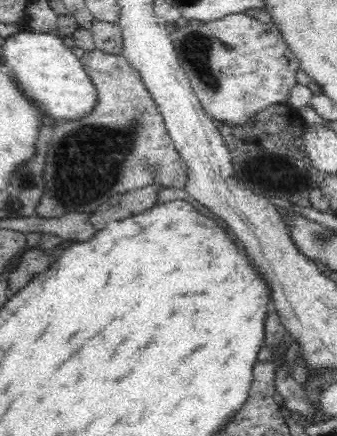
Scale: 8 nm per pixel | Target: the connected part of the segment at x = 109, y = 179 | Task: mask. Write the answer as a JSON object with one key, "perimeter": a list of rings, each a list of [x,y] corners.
{"perimeter":[[[97,48],[87,51],[80,58],[80,61],[82,62],[83,70],[87,73],[87,77],[91,80],[91,83],[94,84],[94,88],[97,90],[98,101],[95,102],[94,109],[91,110],[86,117],[75,120],[75,122],[52,122],[53,126],[55,126],[55,130],[53,131],[53,138],[51,138],[51,142],[49,142],[51,146],[49,146],[49,150],[47,150],[47,158],[45,158],[43,168],[43,181],[47,182],[47,190],[43,190],[42,197],[40,198],[38,205],[35,206],[35,215],[41,219],[56,219],[69,213],[89,215],[99,210],[103,210],[103,208],[115,206],[120,201],[120,197],[123,196],[123,194],[127,191],[132,191],[133,189],[140,189],[154,184],[161,187],[173,186],[173,188],[184,188],[184,185],[187,182],[187,171],[180,158],[180,154],[174,147],[174,142],[171,140],[170,134],[167,133],[165,123],[163,123],[163,117],[159,114],[154,100],[152,100],[152,97],[147,93],[146,87],[143,85],[141,78],[138,78],[137,72],[134,67],[130,65],[130,62],[127,62],[127,59],[122,54],[104,53]]]}

